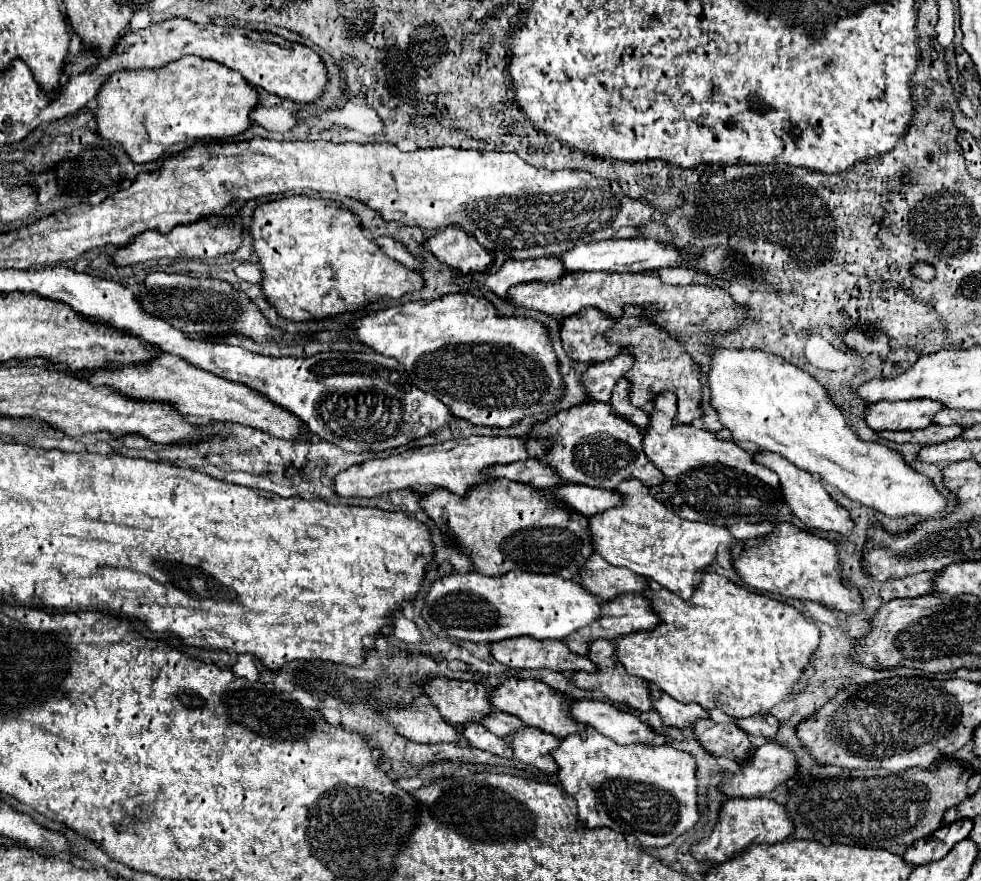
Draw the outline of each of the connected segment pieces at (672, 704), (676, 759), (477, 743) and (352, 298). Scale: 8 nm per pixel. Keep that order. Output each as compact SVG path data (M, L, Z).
M650 686L650 688L652 688L650 690L652 706L660 714L664 724L676 726L676 728L690 728L692 722L696 722L696 718L708 718L706 710L702 706L676 702L672 696L662 692L660 688L654 688L654 686Z
M590 726L586 736L566 736L552 758L558 764L562 788L576 800L578 822L584 828L608 826L634 836L644 846L668 846L690 830L696 820L696 762L672 746L616 744Z
M468 722L468 724L460 726L460 732L468 740L470 746L486 750L490 754L512 758L512 750L508 750L508 744L504 742L504 738L496 738L494 734L488 734L488 730L484 730L484 726Z
M292 196L260 204L252 214L250 232L254 240L252 248L262 270L262 294L276 308L276 312L288 320L300 322L312 318L328 318L342 312L354 312L356 302L374 302L380 298L398 300L402 294L414 292L424 284L422 276L416 270L408 270L400 262L388 258L362 232L354 212L332 200Z

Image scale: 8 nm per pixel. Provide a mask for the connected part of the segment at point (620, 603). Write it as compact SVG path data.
M622 594L622 596L616 596L608 602L602 602L600 604L600 618L580 630L576 630L576 634L570 634L566 638L566 644L568 648L574 652L574 654L580 654L580 656L586 656L588 652L588 646L592 640L598 640L598 638L606 638L606 640L614 640L618 636L624 636L624 634L630 634L630 632L640 632L640 630L650 630L652 626L656 626L658 622L658 616L652 612L650 608L650 602L646 598L642 598L642 594Z

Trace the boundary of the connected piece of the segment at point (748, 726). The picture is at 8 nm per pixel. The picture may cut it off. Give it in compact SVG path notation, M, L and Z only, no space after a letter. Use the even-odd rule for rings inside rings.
M758 714L754 718L736 718L736 724L752 736L764 736L772 738L772 734L778 732L778 720L772 714Z

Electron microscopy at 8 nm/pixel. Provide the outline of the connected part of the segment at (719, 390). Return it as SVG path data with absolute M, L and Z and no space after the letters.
M710 348L710 360L712 364L706 372L710 404L718 412L720 424L734 432L734 440L752 442L762 450L776 452L800 470L818 474L828 484L840 488L850 500L876 508L890 518L920 516L926 520L946 510L946 500L940 496L934 484L926 476L914 472L898 452L876 442L862 442L848 428L840 408L830 400L824 386L816 382L808 372L796 368L776 354L754 348Z

